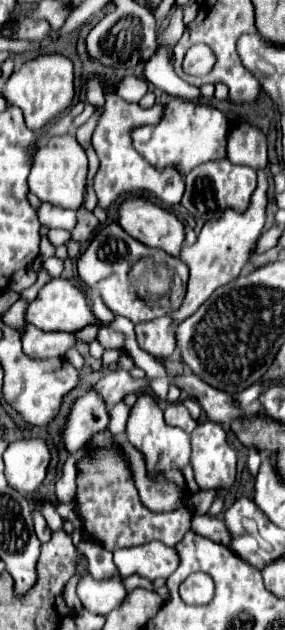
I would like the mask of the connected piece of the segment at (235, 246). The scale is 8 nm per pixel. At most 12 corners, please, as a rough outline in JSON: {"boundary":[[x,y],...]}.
{"boundary":[[266,174],[244,214],[206,222],[182,248],[190,268],[180,324],[250,260],[266,222]]}

